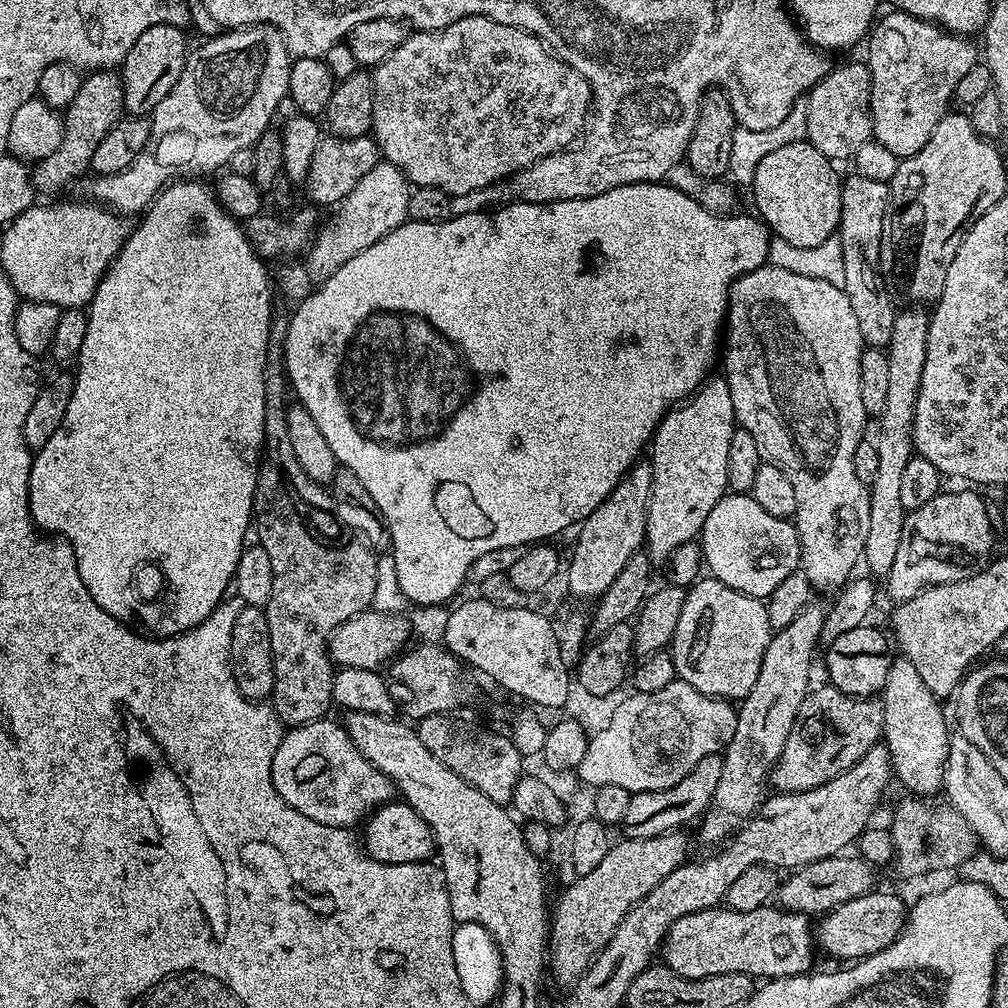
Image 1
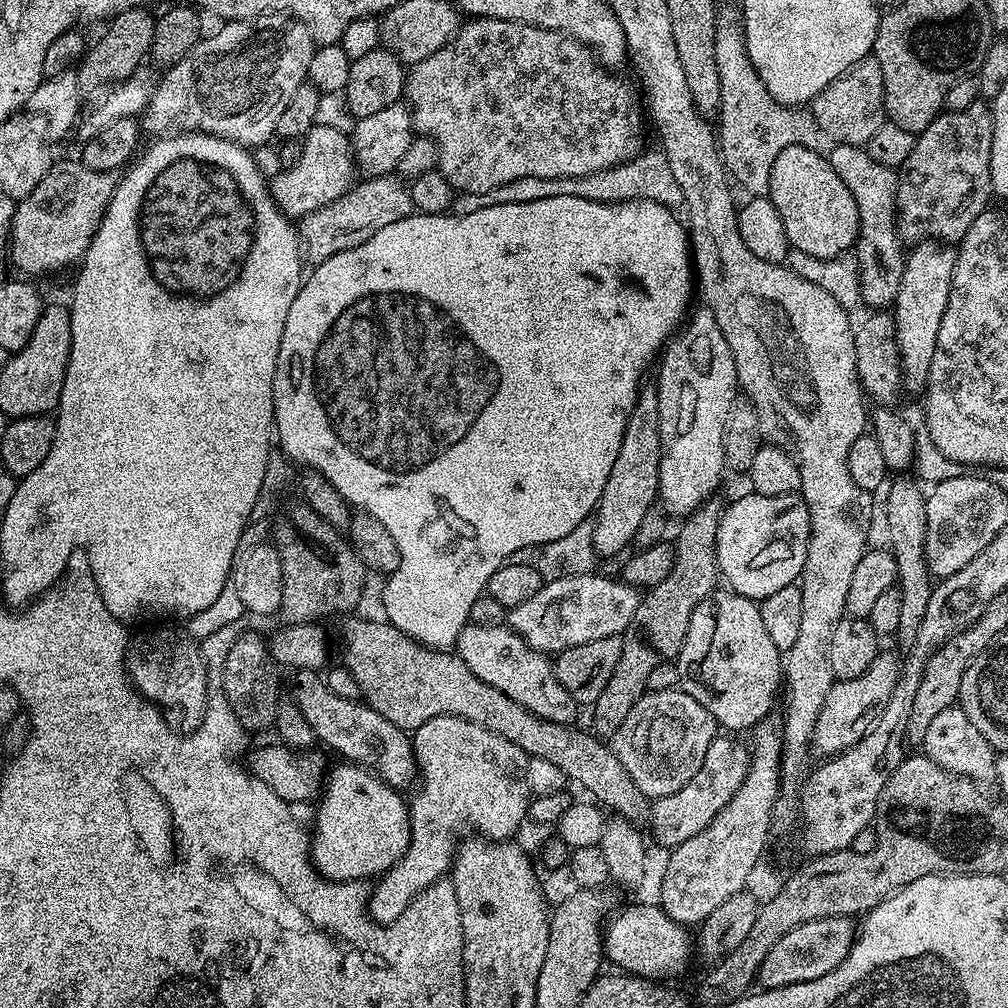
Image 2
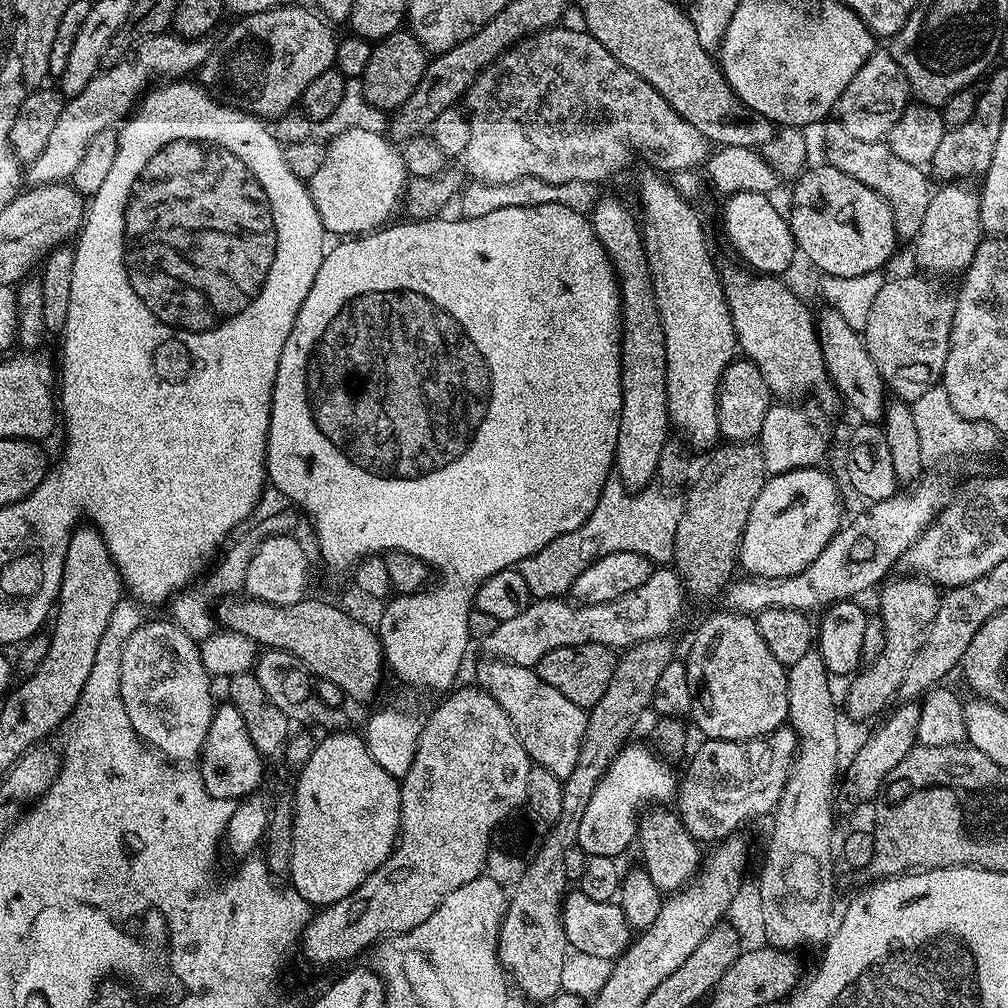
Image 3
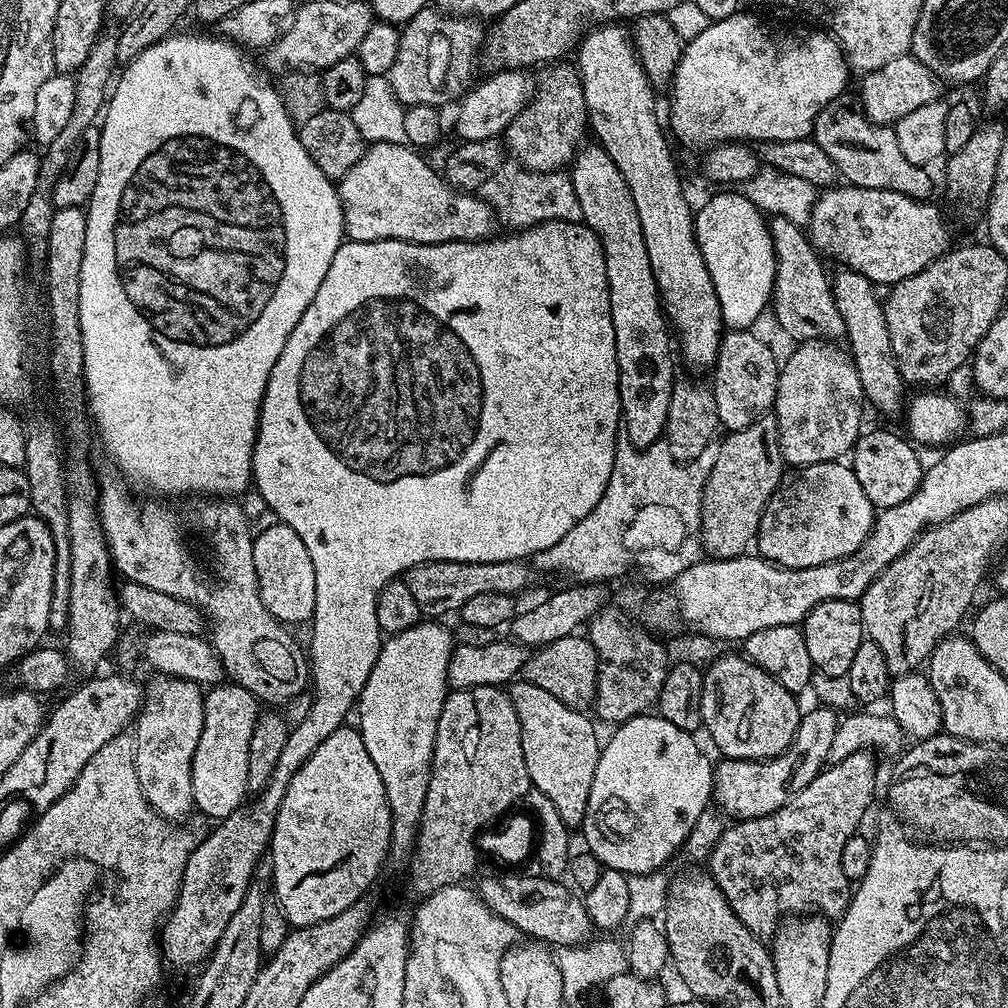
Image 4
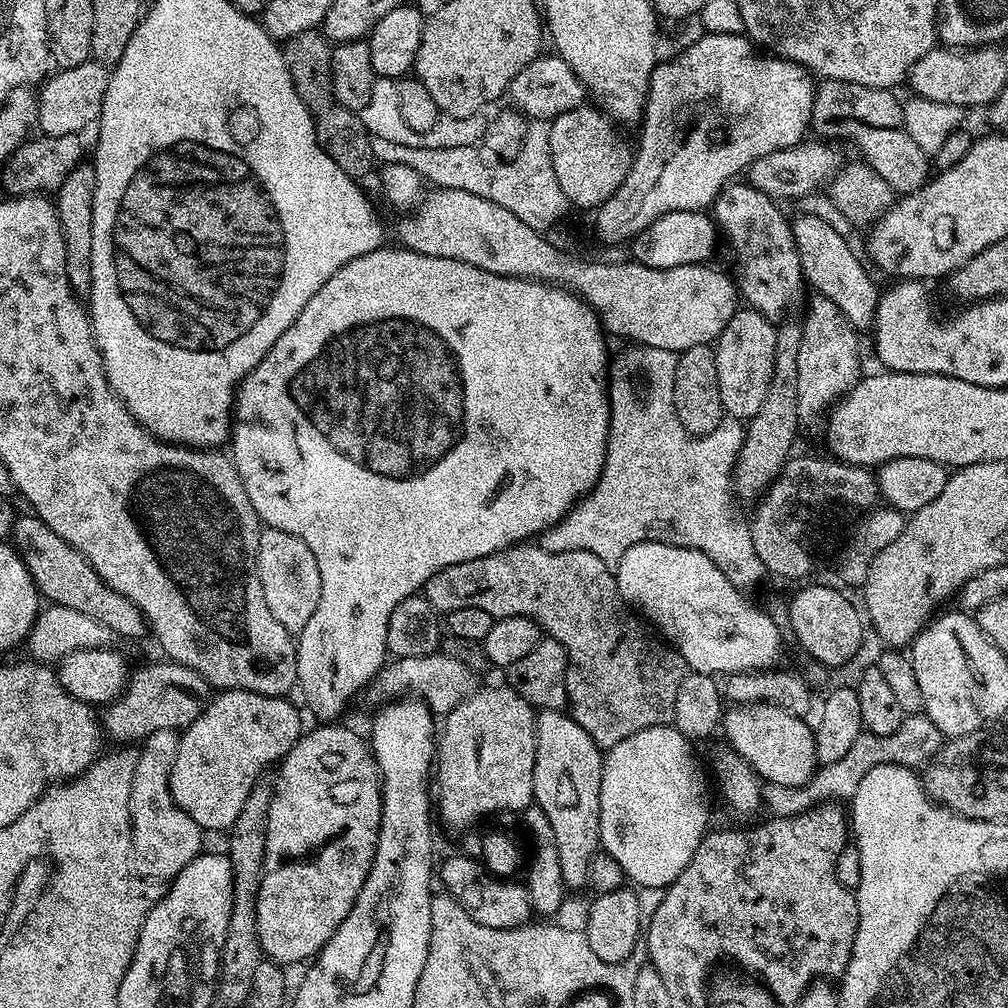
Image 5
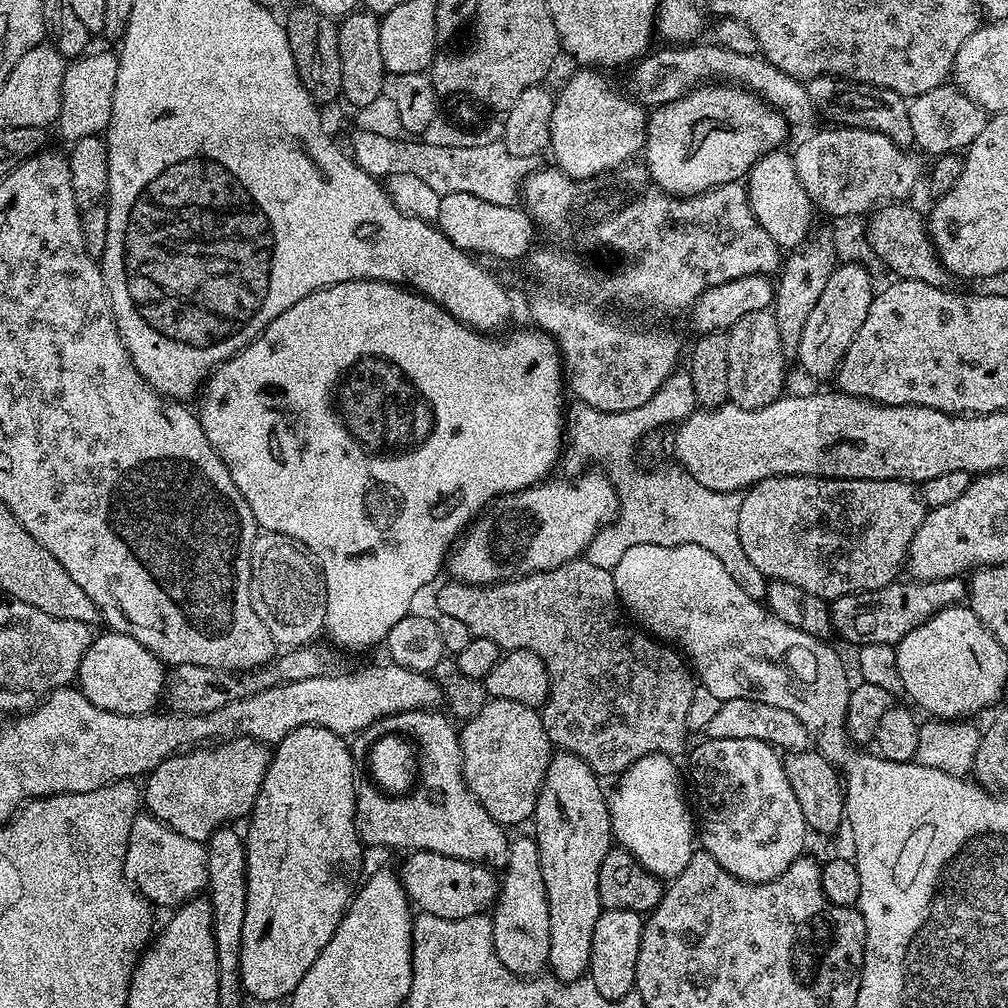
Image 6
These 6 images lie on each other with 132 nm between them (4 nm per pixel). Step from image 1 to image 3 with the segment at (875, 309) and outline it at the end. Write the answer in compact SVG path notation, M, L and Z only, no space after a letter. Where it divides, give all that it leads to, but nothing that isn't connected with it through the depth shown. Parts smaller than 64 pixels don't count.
M838 122L825 123L823 128L824 156L828 159L825 161L831 167L842 170L842 174L858 178L862 186L870 186L870 190L877 192L892 207L897 237L901 241L911 241L918 234L918 230L922 230L922 217L926 214L926 206L930 206L930 198L934 191L933 185L928 185L929 177L925 169L919 164L902 162L898 154L889 150L887 143L871 144L862 142L862 138L854 138L846 131L846 126Z

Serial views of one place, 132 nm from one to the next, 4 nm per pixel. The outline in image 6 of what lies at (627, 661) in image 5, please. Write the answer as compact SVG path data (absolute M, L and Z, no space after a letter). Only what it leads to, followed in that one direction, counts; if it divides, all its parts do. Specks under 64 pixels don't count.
M577 558L553 568L550 572L531 572L528 576L517 576L514 580L502 580L499 584L447 583L436 592L436 604L440 607L439 615L461 619L462 622L466 622L473 636L490 638L490 642L494 642L502 650L528 648L544 659L548 676L552 679L552 690L548 694L548 701L542 706L540 717L549 741L557 749L572 752L578 758L582 758L582 762L586 762L590 770L594 770L601 778L619 777L620 773L625 772L634 762L638 762L638 758L648 756L651 752L677 754L676 752L683 750L684 739L690 736L686 713L690 711L690 698L694 698L694 673L686 663L685 657L675 647L653 638L647 631L633 626L625 619L621 605L618 603L611 572L602 570L602 566L594 566L594 562L590 562L587 558Z

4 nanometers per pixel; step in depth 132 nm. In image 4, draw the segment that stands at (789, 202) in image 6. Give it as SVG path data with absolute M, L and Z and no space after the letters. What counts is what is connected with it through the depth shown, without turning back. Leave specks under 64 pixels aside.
M841 267L840 273L831 277L832 293L834 294L834 302L838 306L838 310L842 314L842 322L844 323L844 336L847 351L852 357L852 364L858 370L858 382L862 382L862 390L864 391L865 401L869 405L873 404L878 411L884 416L896 416L905 411L906 396L904 400L904 391L906 385L902 374L898 370L898 362L894 358L894 345L890 343L890 326L886 326L886 314L884 313L884 305L881 297L876 297L878 292L877 285L867 280L862 274L858 274L852 268Z

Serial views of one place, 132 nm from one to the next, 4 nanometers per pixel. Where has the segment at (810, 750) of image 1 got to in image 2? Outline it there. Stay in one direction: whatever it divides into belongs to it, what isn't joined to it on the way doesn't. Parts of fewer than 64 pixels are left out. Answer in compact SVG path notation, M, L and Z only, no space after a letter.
M881 651L870 662L870 666L858 678L836 680L830 694L826 694L824 709L818 714L818 722L814 722L811 751L820 758L831 758L839 752L845 752L854 746L870 730L877 718L882 714L886 702L890 702L890 694L900 677L902 660L892 652Z

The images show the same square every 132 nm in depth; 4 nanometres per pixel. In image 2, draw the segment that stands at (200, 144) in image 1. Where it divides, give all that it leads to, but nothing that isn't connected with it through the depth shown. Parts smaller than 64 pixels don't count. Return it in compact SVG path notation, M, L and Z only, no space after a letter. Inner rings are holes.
M265 14L250 20L225 23L213 36L205 35L177 64L159 79L152 101L142 113L142 124L152 134L168 134L173 130L205 132L221 136L245 146L267 145L276 136L278 118L290 106L290 98L298 86L306 83L310 58L318 47L306 25L287 14ZM79 159L64 160L53 163L52 168L30 190L25 200L16 204L16 213L12 215L12 227L10 229L10 253L12 252L12 264L21 268L23 275L28 278L40 276L43 272L54 272L58 268L64 268L67 264L75 265L83 257L85 250L90 246L93 234L100 225L100 219L104 217L104 211L108 209L110 198L114 194L117 177L110 172L95 172Z

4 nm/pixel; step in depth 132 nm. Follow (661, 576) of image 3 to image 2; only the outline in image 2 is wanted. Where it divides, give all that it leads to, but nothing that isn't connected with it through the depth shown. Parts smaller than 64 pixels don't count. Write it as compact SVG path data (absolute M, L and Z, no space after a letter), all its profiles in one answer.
M571 576L545 582L522 606L507 613L507 627L523 638L536 652L555 654L582 642L623 634L634 618L640 596L631 584L608 576Z

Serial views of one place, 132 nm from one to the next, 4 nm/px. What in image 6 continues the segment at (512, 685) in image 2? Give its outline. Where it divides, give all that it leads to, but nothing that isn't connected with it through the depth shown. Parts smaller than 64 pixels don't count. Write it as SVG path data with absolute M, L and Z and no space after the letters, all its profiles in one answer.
M557 751L548 761L544 785L534 813L534 839L538 846L542 882L546 882L546 898L550 906L550 954L547 967L557 980L579 980L588 972L590 942L594 938L594 922L598 922L602 911L598 898L598 870L602 858L614 846L612 815L608 813L606 792L600 789L601 777L582 758L572 752Z

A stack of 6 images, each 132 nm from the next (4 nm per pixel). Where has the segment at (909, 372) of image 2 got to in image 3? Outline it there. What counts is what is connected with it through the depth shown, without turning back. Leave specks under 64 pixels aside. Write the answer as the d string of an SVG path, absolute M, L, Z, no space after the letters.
M944 182L939 187L933 191L930 206L926 206L922 230L914 237L917 269L932 278L967 272L982 239L977 189L968 188L972 186L964 182Z

